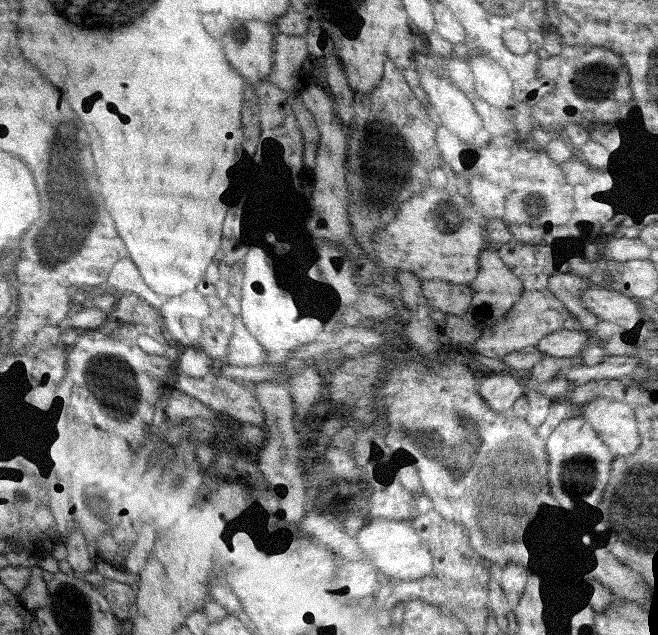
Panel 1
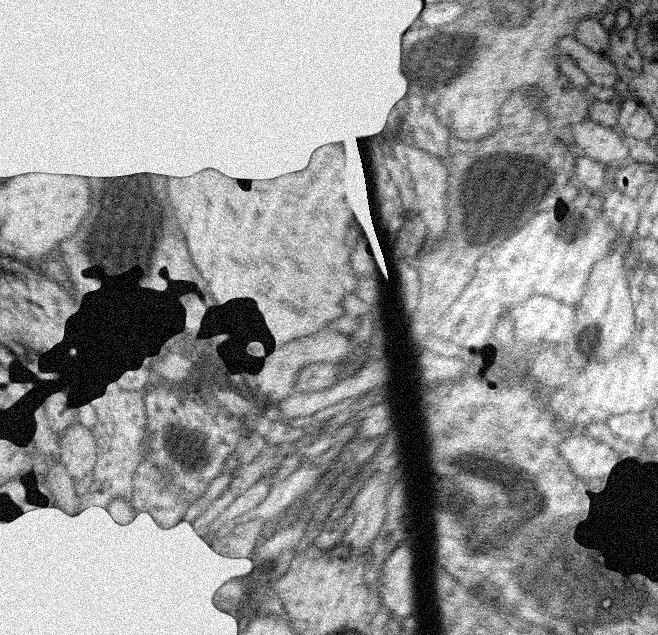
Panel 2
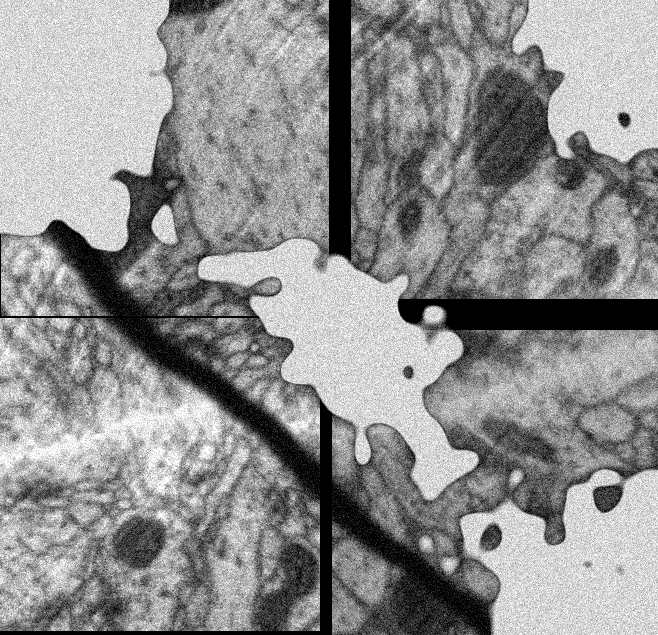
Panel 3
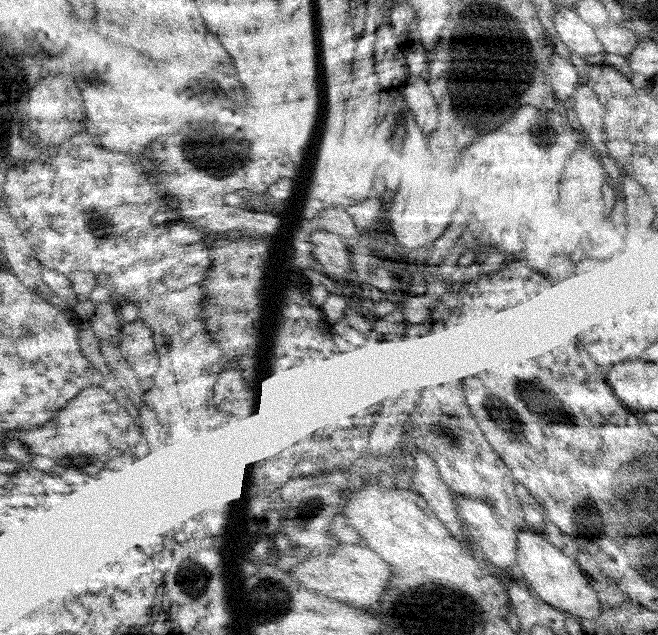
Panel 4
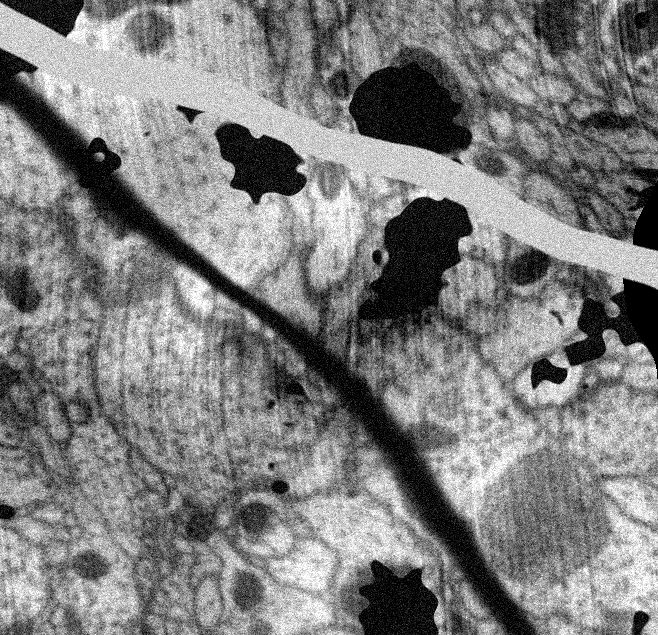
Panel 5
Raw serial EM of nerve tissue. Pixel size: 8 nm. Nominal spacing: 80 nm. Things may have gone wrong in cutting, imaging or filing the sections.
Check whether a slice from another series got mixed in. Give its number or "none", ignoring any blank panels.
none

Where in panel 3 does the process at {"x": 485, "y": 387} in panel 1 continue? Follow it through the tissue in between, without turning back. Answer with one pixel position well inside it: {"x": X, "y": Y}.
{"x": 608, "y": 425}

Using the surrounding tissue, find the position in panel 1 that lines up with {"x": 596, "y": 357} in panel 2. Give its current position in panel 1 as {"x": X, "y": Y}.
{"x": 498, "y": 318}

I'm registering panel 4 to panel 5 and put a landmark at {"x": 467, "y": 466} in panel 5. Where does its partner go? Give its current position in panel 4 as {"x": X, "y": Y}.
{"x": 587, "y": 453}

